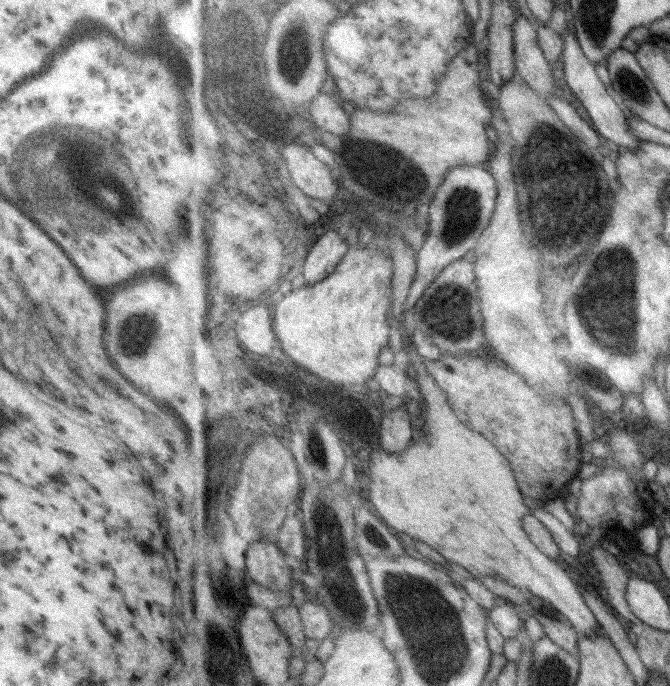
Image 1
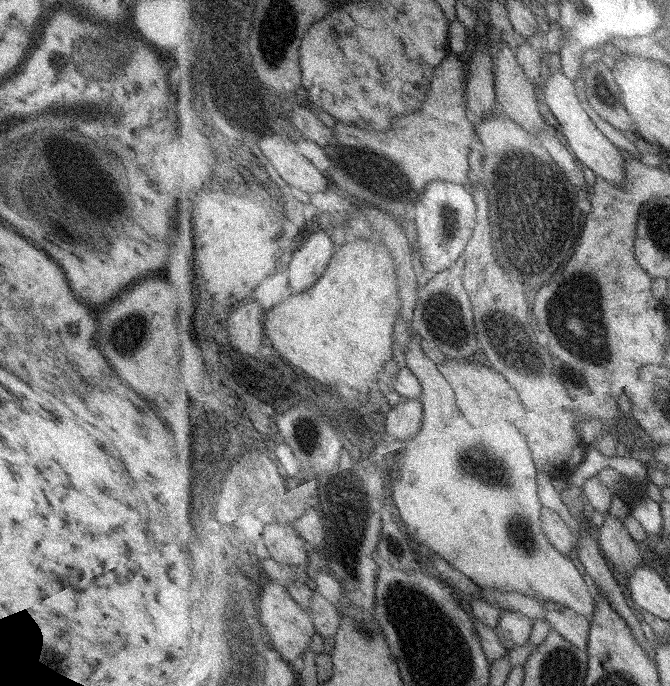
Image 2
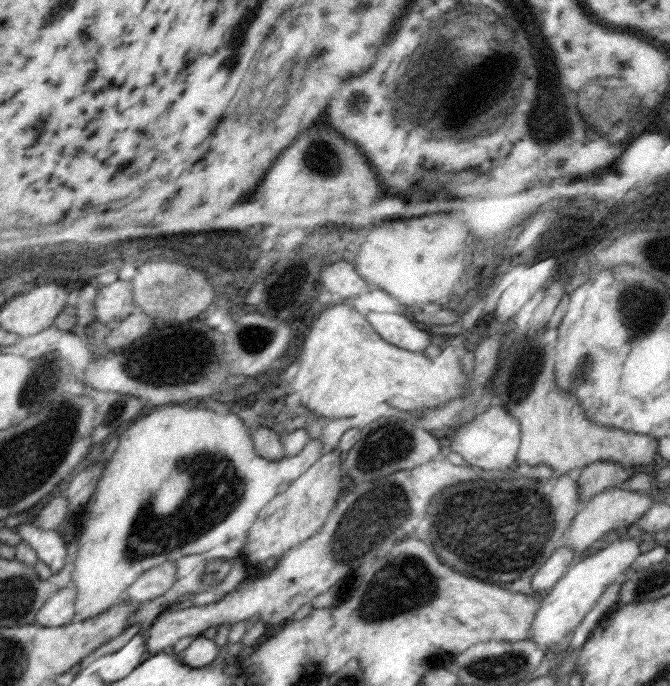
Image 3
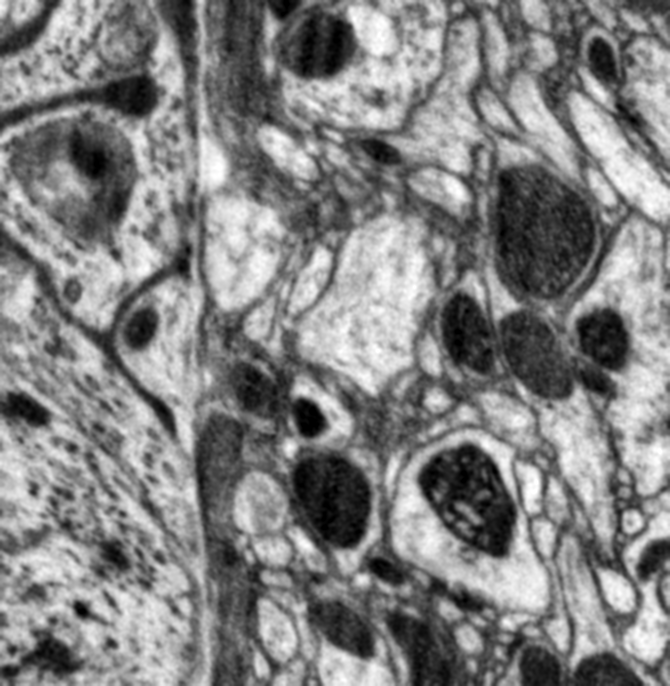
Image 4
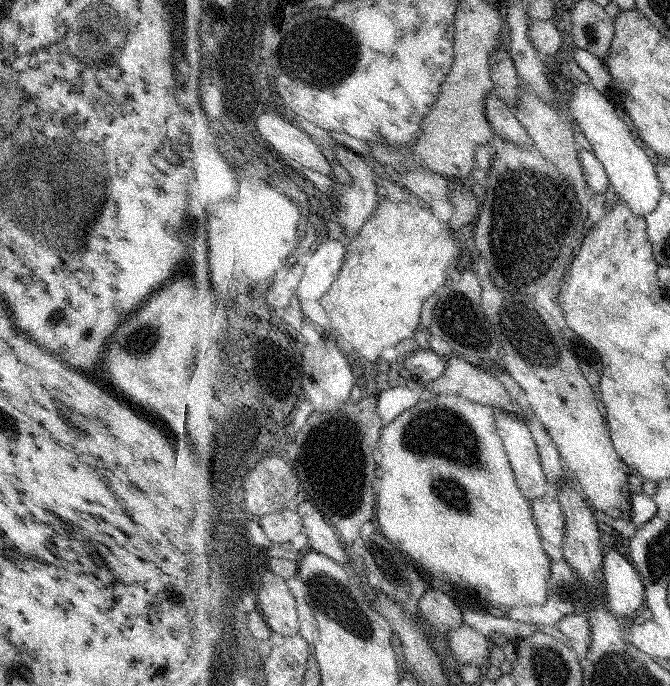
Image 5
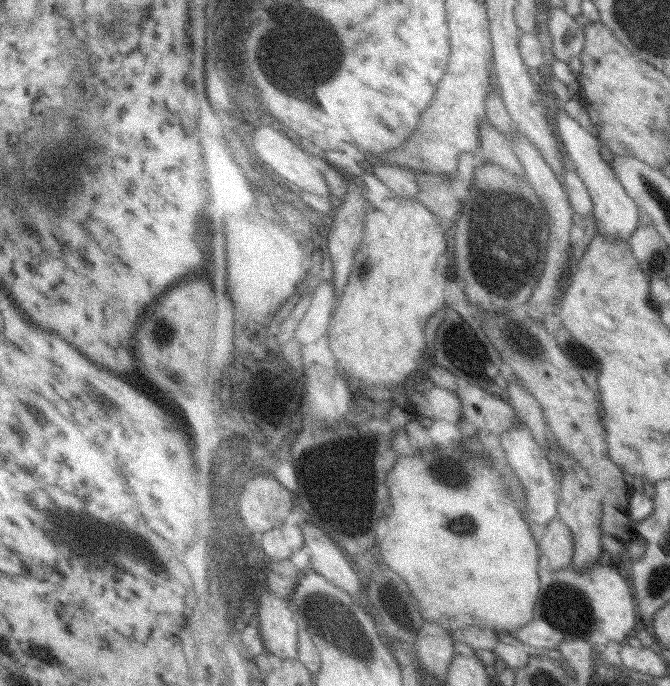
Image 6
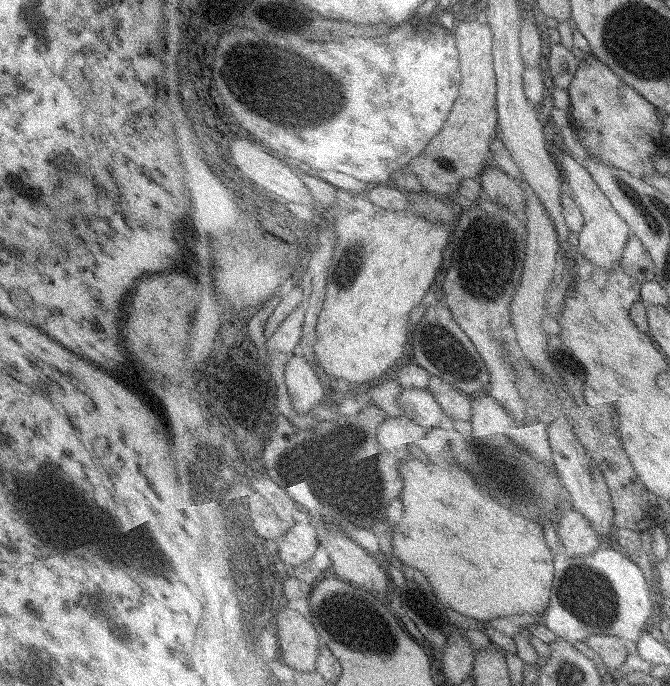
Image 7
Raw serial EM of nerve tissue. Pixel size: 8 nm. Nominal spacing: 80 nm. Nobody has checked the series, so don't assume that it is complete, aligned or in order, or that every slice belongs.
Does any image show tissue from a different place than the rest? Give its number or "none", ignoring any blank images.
none

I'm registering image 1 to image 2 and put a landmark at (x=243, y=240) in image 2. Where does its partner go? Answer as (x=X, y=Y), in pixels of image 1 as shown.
(x=257, y=251)

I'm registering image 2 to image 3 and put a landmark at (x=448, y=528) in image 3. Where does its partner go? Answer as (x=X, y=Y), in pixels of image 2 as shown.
(x=526, y=271)

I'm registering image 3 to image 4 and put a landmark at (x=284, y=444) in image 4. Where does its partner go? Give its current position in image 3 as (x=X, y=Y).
(x=235, y=312)

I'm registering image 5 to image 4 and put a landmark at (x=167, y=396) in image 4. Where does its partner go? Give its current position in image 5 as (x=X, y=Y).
(x=168, y=412)

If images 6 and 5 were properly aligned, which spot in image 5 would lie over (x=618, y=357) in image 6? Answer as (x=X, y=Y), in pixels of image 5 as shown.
(x=621, y=353)

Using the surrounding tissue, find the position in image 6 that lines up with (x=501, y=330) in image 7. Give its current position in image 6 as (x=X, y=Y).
(x=514, y=322)

